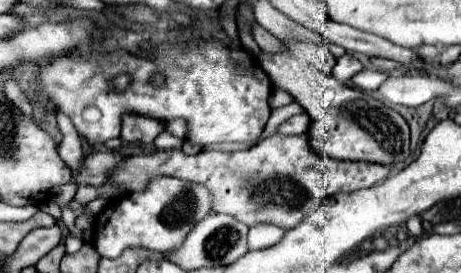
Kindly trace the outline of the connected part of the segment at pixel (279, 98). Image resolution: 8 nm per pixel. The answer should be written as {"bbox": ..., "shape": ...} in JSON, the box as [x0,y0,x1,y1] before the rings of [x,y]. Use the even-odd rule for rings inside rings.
{"bbox":[270,89,292,109],"shape":[[[276,89],[272,95],[270,95],[270,109],[278,109],[278,107],[284,107],[292,101],[292,95],[286,93],[286,91],[280,91]]]}

